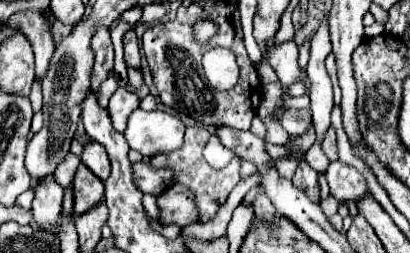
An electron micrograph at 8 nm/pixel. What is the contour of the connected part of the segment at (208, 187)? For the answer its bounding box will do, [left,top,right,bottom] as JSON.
[150,128,242,222]

